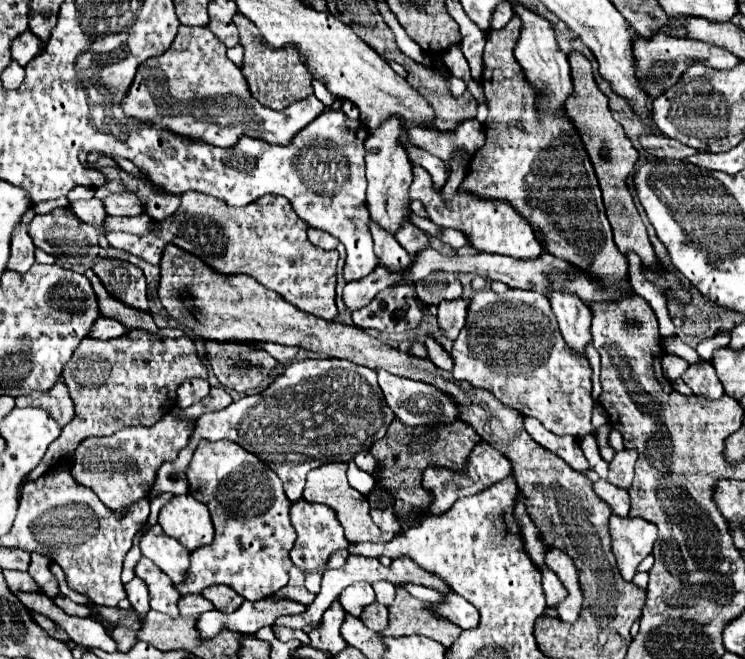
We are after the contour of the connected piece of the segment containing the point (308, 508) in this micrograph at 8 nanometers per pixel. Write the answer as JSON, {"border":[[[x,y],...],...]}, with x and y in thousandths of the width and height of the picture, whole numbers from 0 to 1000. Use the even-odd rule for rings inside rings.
{"border":[[[407,756],[393,762],[391,765],[391,795],[393,795],[396,807],[399,807],[399,819],[396,819],[396,829],[391,835],[391,850],[401,865],[409,868],[409,892],[417,901],[426,901],[428,889],[431,889],[434,868],[439,865],[442,844],[450,835],[466,832],[468,822],[460,813],[460,798],[455,795],[450,777],[439,765],[417,765],[417,762],[407,759]]]}

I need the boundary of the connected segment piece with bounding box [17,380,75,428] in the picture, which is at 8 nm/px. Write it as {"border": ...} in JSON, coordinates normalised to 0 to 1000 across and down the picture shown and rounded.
{"border":[[[85,577],[74,580],[74,586],[63,595],[42,595],[23,604],[26,619],[55,619],[60,622],[82,649],[90,646],[101,634],[101,613],[93,601],[93,592]]]}

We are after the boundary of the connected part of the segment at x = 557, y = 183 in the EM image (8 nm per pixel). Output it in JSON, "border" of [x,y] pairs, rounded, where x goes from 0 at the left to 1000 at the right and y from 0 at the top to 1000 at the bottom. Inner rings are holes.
{"border":[[[691,21],[672,46],[659,46],[654,52],[651,85],[648,85],[651,106],[646,121],[651,134],[654,161],[656,161],[656,179],[651,185],[654,215],[632,240],[630,246],[632,258],[619,276],[619,288],[638,291],[651,300],[683,303],[686,313],[694,316],[694,322],[699,322],[699,328],[705,328],[710,340],[715,340],[715,349],[729,346],[729,358],[734,358],[734,379],[742,388],[761,395],[780,413],[791,413],[791,419],[804,422],[804,428],[812,437],[820,437],[820,431],[831,434],[836,431],[836,425],[839,428],[844,425],[844,401],[842,401],[842,392],[831,382],[831,376],[823,367],[820,343],[812,325],[809,297],[807,297],[807,285],[804,285],[796,249],[791,243],[791,234],[783,222],[783,212],[774,194],[769,191],[769,185],[761,179],[758,170],[753,179],[745,173],[723,170],[721,137],[715,134],[710,121],[705,121],[705,112],[689,85],[689,73],[691,73],[691,64],[697,61],[699,42],[702,42],[702,33]]]}

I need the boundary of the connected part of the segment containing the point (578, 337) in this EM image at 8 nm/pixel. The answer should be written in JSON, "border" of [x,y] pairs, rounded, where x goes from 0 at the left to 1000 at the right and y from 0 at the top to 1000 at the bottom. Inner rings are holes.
{"border":[[[740,440],[732,449],[740,458],[742,476],[750,489],[761,525],[772,534],[785,534],[785,525],[793,516],[793,473],[788,461],[783,461],[783,455],[777,455],[777,449],[772,449],[769,443]]]}

